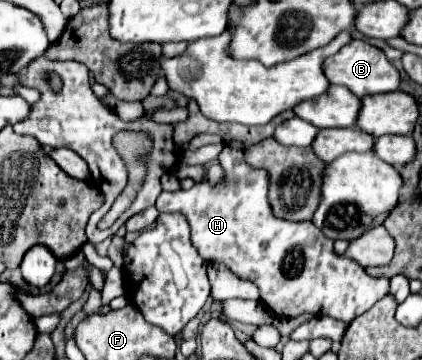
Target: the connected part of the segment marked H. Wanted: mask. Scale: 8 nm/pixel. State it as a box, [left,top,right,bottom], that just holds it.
[156,147,390,323]

